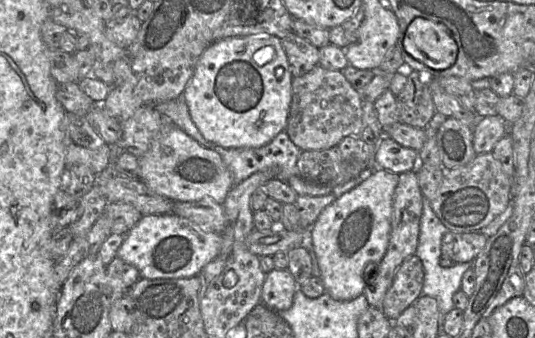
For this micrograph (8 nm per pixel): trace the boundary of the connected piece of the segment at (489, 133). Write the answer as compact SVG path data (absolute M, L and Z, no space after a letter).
M499 115L479 118L473 126L473 148L476 155L489 153L495 144L507 134L510 124Z

